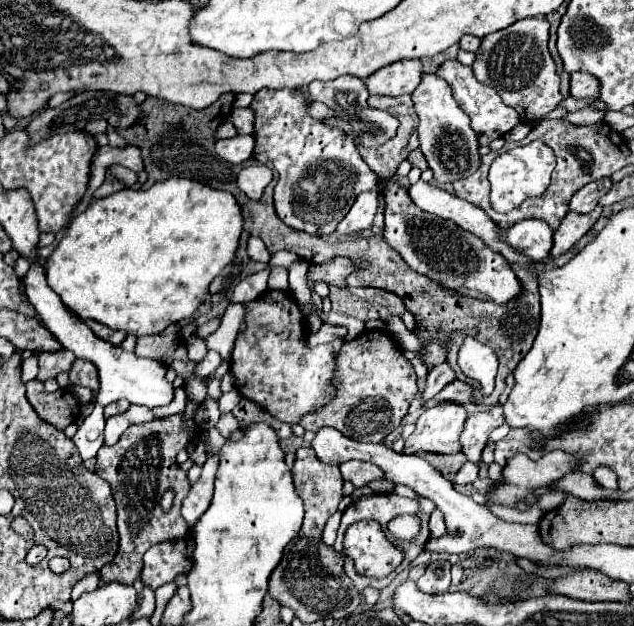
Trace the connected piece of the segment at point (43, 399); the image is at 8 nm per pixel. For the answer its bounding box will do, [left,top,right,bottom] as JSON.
[26,381,78,429]

